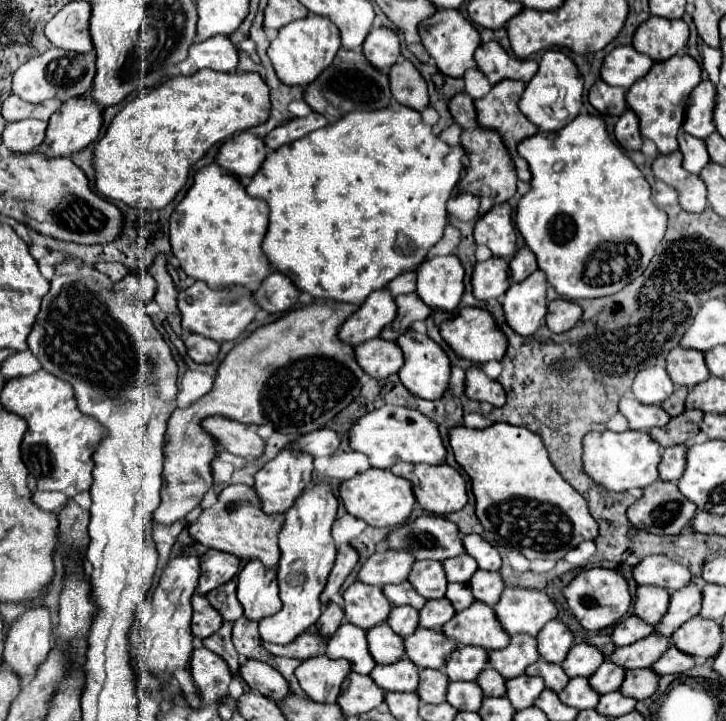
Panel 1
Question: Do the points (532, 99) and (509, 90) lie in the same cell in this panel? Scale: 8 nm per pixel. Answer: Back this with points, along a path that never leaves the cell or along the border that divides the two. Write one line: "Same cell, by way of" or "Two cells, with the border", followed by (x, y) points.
Two cells, with the border (526, 84), (525, 92), (522, 94), (522, 99), (519, 103), (519, 109), (531, 123), (534, 123), (539, 128), (539, 131)

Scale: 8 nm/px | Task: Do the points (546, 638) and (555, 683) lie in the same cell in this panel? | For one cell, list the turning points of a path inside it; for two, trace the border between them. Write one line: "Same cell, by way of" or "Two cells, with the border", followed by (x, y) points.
Two cells, with the border (540, 658), (548, 662), (561, 664)

